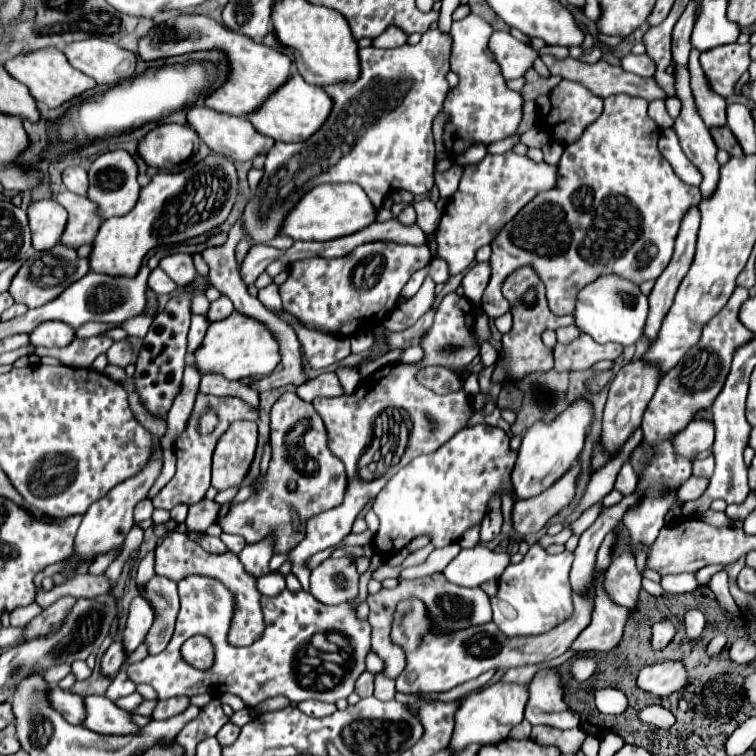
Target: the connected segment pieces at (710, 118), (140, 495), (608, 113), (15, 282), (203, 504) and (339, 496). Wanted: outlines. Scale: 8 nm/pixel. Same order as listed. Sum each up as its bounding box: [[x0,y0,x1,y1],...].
[[689,50,727,130],[75,440,163,558],[483,94,699,318],[9,244,89,308],[185,498,222,530],[219,392,347,552]]

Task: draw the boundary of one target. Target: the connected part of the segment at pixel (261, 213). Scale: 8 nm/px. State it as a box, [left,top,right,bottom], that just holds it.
[243,30,451,244]

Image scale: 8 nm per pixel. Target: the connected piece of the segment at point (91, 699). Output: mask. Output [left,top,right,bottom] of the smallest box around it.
[83,696,139,734]

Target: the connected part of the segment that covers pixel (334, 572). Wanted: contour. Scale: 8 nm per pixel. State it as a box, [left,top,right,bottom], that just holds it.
[311,558,359,604]

